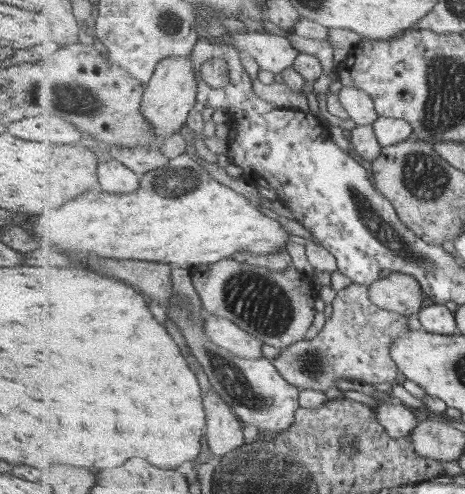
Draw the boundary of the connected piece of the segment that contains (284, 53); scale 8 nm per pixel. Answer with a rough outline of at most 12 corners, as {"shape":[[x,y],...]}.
{"shape":[[232,33],[229,43],[259,68],[281,74],[299,52],[287,37]]}

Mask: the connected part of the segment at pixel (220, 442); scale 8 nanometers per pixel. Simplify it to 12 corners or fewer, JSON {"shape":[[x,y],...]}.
{"shape":[[213,390],[205,396],[208,448],[241,450],[245,436],[233,408]]}

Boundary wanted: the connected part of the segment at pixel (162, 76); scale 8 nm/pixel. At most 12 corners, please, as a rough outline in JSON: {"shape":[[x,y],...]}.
{"shape":[[190,55],[159,62],[141,112],[166,139],[198,103]]}

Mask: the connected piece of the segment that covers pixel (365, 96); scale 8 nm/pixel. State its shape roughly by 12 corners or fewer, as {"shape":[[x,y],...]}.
{"shape":[[342,85],[338,94],[356,125],[380,116],[365,90]]}

